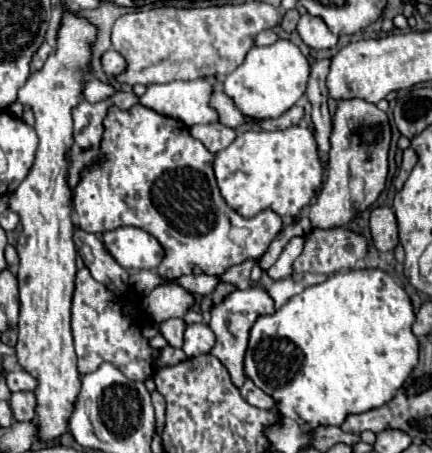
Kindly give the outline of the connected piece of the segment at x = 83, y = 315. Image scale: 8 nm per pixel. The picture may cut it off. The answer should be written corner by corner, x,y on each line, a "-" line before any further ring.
88,268
78,270
76,274
76,290
72,300
72,334
74,348
78,356
80,374
94,372
102,362
112,362
130,380
144,382
154,374
154,358
158,350
148,346
148,340
142,338
140,326
136,324
140,316
124,316
122,304
118,296
104,288
104,284
96,282

